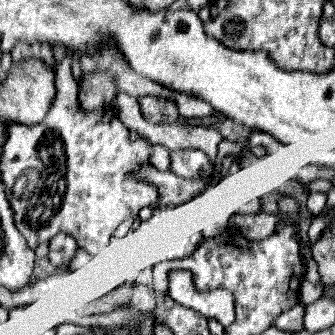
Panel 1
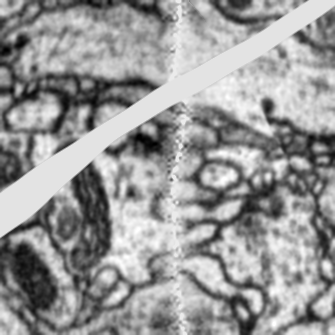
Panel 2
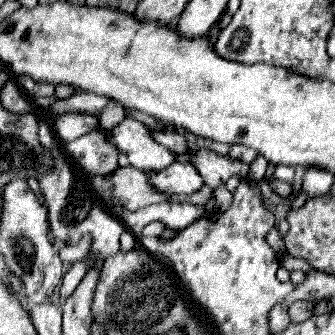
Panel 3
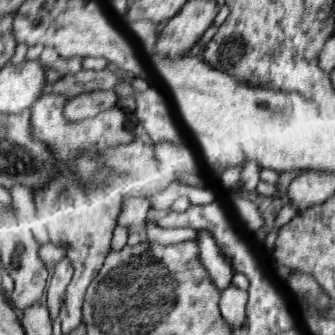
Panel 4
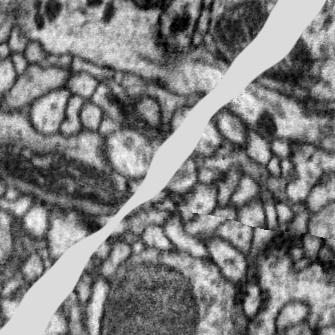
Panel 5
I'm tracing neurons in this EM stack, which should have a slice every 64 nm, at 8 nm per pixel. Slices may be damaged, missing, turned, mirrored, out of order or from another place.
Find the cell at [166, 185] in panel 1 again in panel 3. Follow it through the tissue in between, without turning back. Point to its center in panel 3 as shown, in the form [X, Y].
[125, 190]

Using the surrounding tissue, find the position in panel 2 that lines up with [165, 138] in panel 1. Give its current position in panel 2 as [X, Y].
[199, 157]

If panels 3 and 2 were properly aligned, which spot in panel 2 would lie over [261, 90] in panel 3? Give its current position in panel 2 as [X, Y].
[280, 60]

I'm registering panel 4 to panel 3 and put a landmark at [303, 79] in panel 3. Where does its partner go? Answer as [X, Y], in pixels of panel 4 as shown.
[286, 95]

